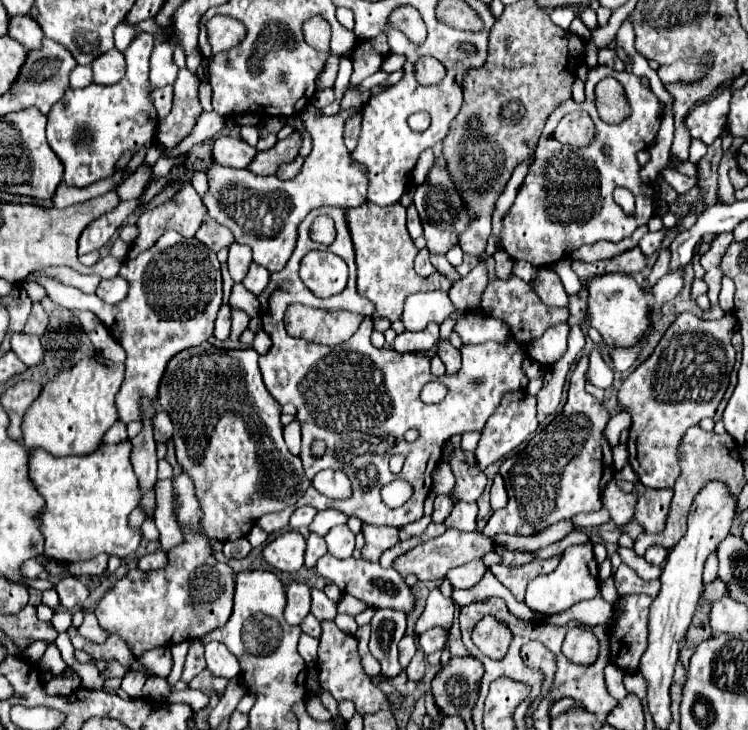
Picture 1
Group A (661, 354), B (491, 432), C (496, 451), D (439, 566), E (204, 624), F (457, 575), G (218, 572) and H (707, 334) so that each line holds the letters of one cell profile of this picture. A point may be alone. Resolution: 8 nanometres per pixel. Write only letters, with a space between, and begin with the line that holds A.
A H
B C
D
E G
F

